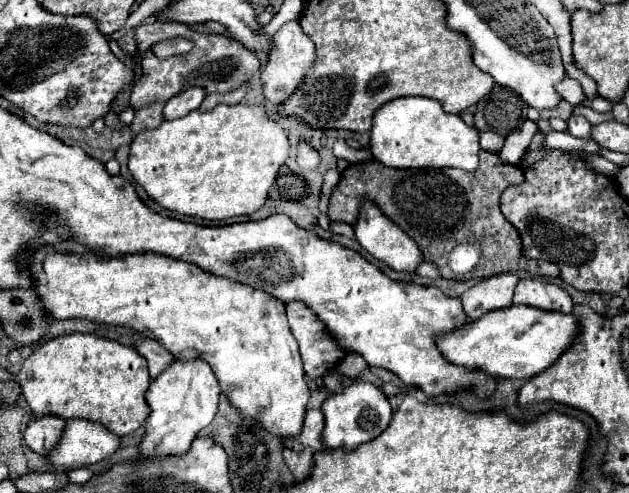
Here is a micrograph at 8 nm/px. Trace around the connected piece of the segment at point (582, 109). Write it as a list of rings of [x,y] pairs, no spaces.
[[[583,105],[575,107],[573,113],[583,115],[592,125],[596,125],[604,121],[613,120],[611,111],[607,113],[599,113]]]

